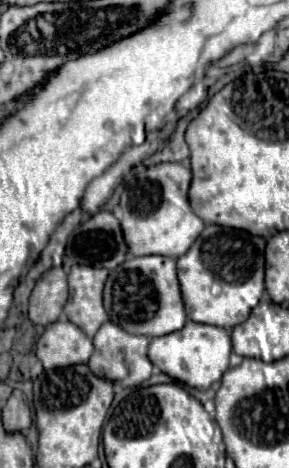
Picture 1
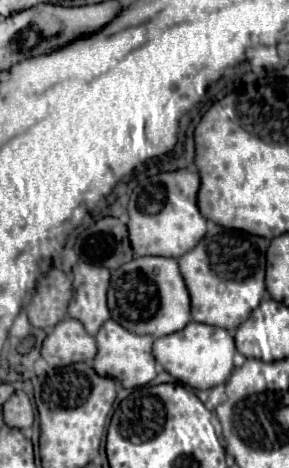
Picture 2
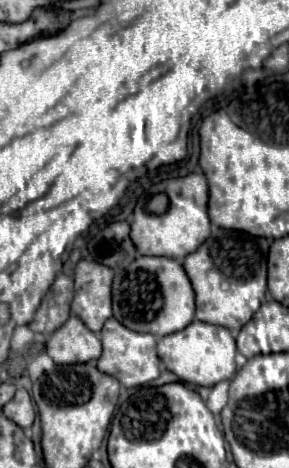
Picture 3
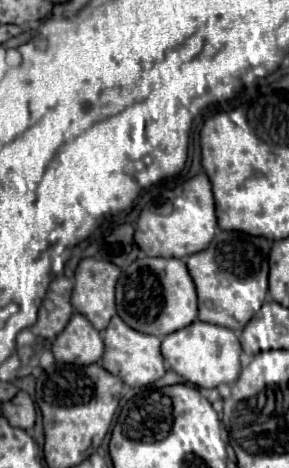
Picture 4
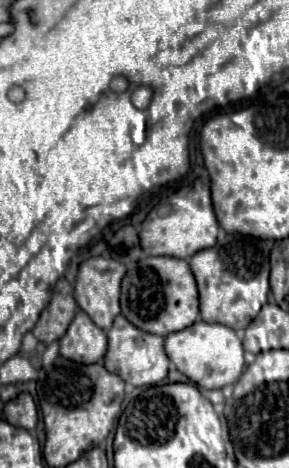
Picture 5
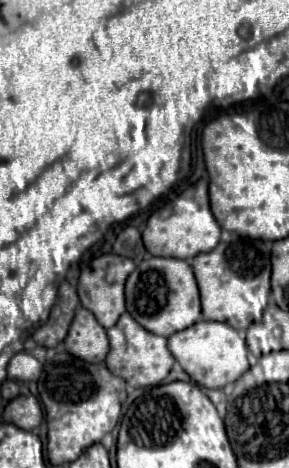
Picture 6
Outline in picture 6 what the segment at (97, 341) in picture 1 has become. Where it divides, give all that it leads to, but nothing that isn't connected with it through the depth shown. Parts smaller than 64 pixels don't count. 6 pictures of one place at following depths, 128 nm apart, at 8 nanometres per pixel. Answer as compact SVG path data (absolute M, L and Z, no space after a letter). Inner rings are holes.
M124 312L120 316L120 320L116 322L116 326L112 326L108 330L108 338L110 338L110 352L106 356L106 364L108 364L110 372L124 378L134 388L160 384L174 366L174 356L168 350L166 338L152 334L146 328L142 328L140 324L136 324L136 320L132 320L132 316L128 312Z

